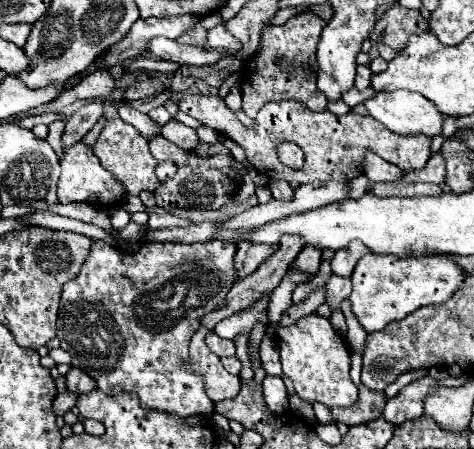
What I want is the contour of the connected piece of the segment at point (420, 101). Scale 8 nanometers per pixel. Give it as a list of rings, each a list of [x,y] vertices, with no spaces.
[[[377,92],[365,102],[365,106],[369,116],[403,136],[425,134],[433,138],[443,130],[443,114],[433,102],[417,92]]]

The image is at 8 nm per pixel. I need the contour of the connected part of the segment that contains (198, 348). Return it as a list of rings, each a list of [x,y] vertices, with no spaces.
[[[201,326],[193,338],[191,338],[191,358],[189,358],[189,364],[187,368],[201,374],[203,380],[205,380],[205,390],[207,390],[207,396],[213,400],[213,402],[219,402],[223,398],[233,398],[237,396],[239,388],[241,388],[241,382],[237,376],[225,372],[221,360],[207,348],[205,344],[205,336],[209,334],[211,330]]]

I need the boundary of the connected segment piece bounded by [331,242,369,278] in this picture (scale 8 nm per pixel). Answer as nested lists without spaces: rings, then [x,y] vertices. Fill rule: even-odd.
[[[349,242],[345,248],[337,250],[337,254],[333,256],[333,260],[331,260],[333,274],[349,278],[351,272],[353,272],[353,268],[355,268],[355,264],[365,254],[369,254],[369,248],[365,248],[365,244],[361,244],[361,242]]]

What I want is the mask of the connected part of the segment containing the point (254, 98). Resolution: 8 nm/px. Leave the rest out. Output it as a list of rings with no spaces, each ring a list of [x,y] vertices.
[[[303,12],[293,16],[283,26],[265,28],[261,34],[261,48],[249,62],[243,64],[241,76],[241,96],[243,96],[243,112],[253,118],[263,104],[271,100],[297,100],[309,106],[311,110],[325,110],[327,98],[317,88],[317,40],[327,22],[317,18],[311,12]]]

